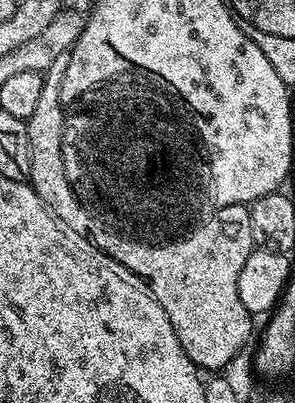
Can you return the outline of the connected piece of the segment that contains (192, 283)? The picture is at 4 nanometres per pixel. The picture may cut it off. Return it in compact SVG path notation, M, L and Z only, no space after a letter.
M58 68L47 70L41 96L37 98L37 108L33 110L31 117L26 118L29 135L29 184L53 211L53 215L61 219L61 223L80 231L89 231L92 243L102 253L133 271L133 275L145 282L157 303L161 303L161 311L169 315L169 323L173 323L173 331L177 331L177 339L185 355L189 355L195 366L203 371L223 371L251 337L253 315L245 307L245 303L241 303L241 295L237 295L237 279L241 279L241 267L245 267L245 259L249 259L251 250L256 248L250 208L247 205L230 205L216 209L183 235L188 237L180 236L178 239L159 243L163 245L146 245L143 241L122 237L121 234L106 229L103 226L105 224L97 223L90 209L83 205L73 191L65 175L62 78L62 72Z

